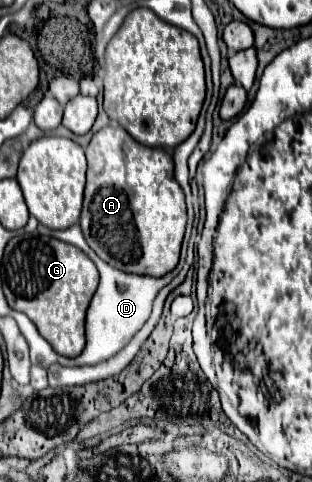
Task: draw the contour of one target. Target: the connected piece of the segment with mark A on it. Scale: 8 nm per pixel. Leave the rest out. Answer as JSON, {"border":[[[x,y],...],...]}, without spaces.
{"border":[[[106,126],[98,130],[88,148],[88,174],[84,190],[84,206],[80,216],[80,228],[88,246],[112,268],[132,274],[164,276],[174,270],[180,258],[180,246],[186,228],[186,202],[184,192],[174,180],[174,162],[162,148],[150,148],[138,144],[122,126]]]}

